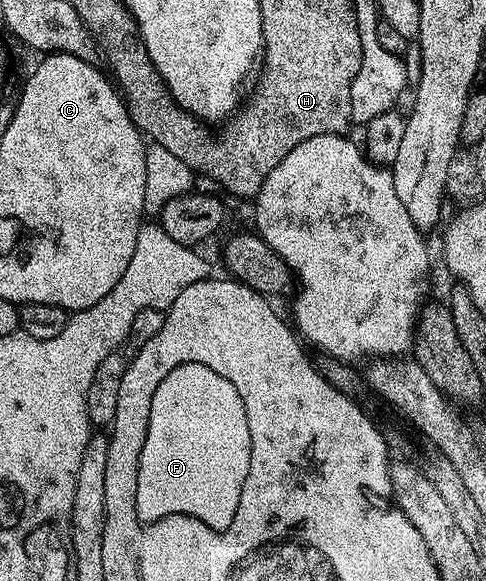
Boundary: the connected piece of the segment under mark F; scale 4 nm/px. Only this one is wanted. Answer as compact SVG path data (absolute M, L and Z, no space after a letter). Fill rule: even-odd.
M202 366L174 370L162 382L158 398L154 398L154 418L150 418L150 438L146 438L146 454L142 454L142 478L138 478L138 510L142 510L142 518L162 518L170 510L186 510L186 514L206 518L210 526L226 526L230 514L234 514L234 502L238 502L242 474L246 474L246 418L242 418L238 394L218 374L202 370Z

